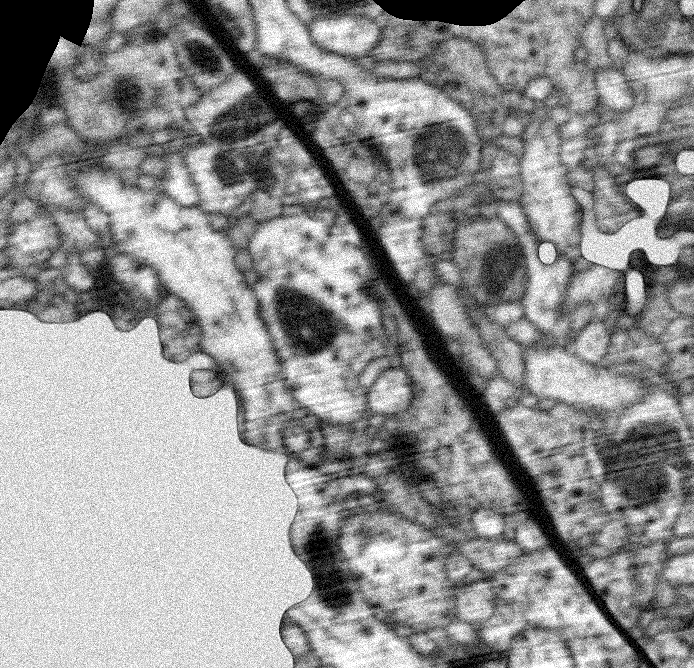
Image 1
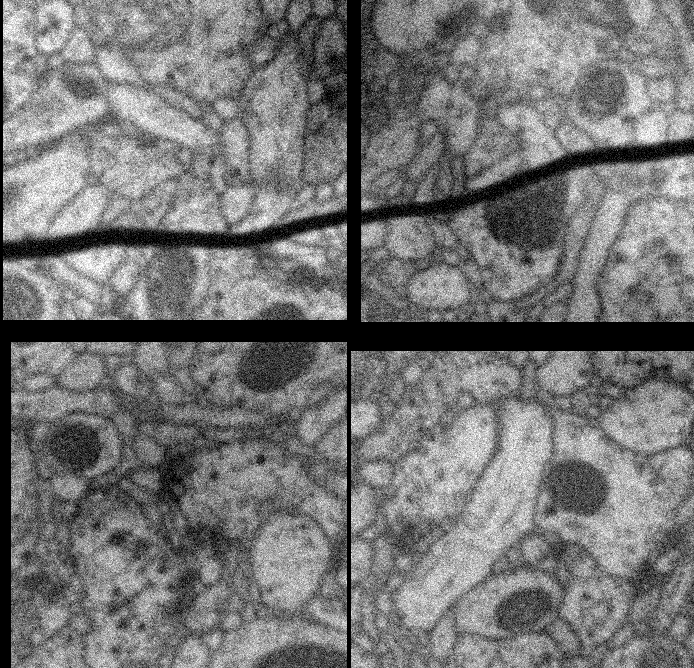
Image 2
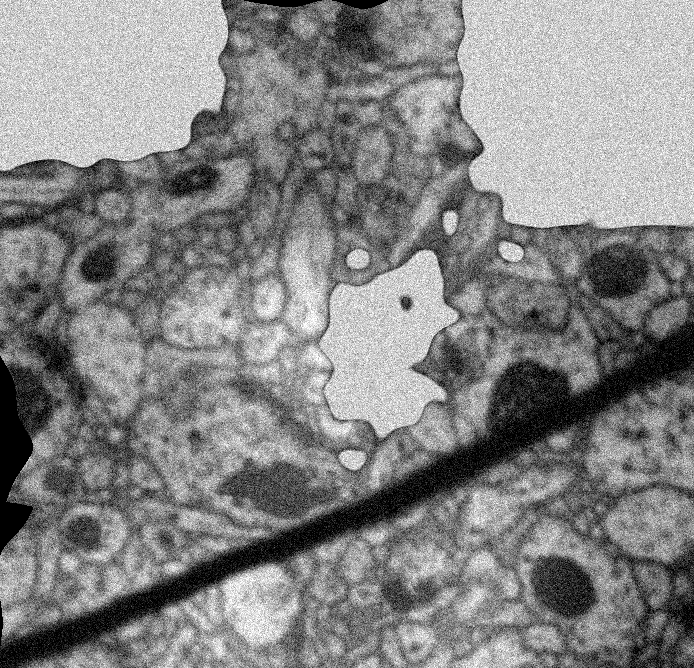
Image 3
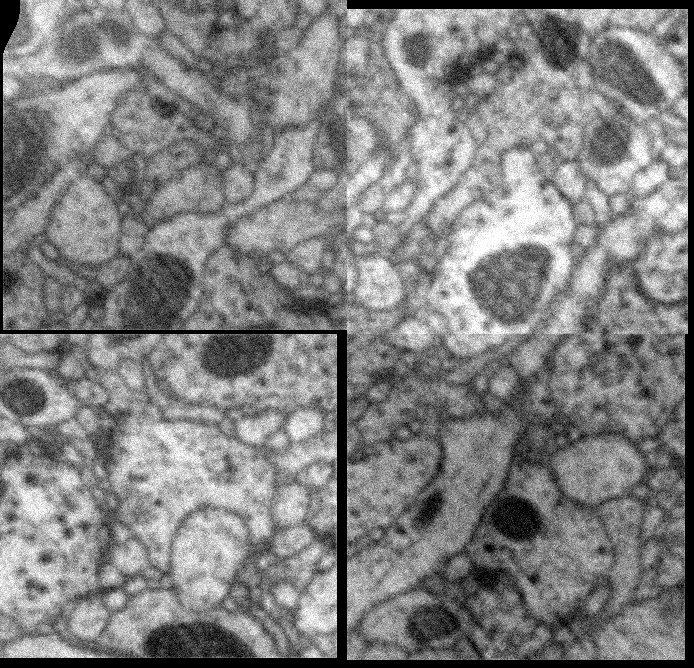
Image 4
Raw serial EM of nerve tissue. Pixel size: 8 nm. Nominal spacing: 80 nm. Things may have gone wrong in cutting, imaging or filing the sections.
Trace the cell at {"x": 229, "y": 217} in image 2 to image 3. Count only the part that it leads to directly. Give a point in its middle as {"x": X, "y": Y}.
{"x": 269, "y": 297}

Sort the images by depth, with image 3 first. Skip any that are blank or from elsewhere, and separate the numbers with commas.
3, 2, 4, 1

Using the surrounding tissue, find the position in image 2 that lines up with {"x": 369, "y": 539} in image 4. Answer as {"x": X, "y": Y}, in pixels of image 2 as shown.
{"x": 437, "y": 538}

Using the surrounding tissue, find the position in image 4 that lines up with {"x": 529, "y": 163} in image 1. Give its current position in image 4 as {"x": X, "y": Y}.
{"x": 336, "y": 33}

